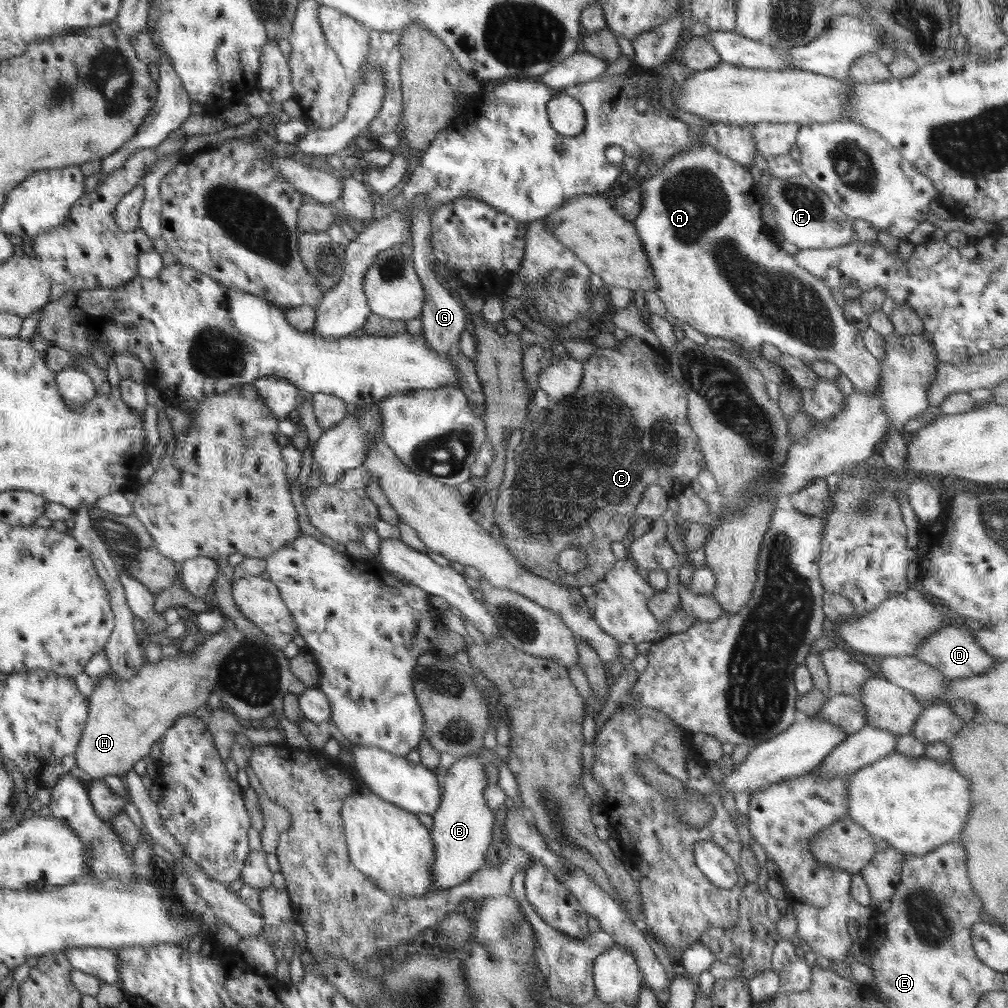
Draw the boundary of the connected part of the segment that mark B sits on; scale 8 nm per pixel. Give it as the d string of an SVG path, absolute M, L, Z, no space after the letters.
M478 752L472 757L457 759L441 774L442 798L433 816L432 830L429 830L435 850L432 865L434 891L458 886L484 866L484 853L491 843L495 824L494 812L483 797L488 786L483 769L485 765Z

